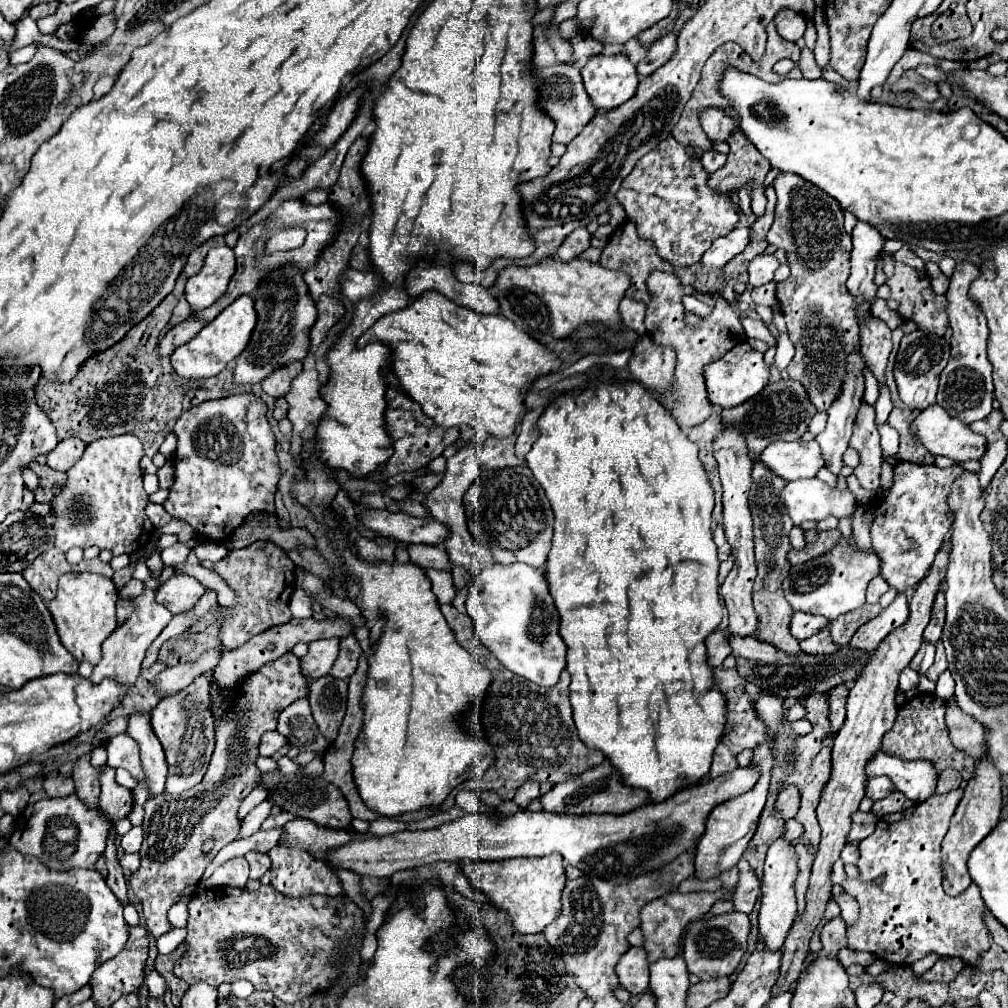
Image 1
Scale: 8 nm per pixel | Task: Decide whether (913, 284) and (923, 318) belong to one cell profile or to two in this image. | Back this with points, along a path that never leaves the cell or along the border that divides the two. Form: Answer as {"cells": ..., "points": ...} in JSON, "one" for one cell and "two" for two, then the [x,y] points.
{"cells":"one","points":[[918,301]]}

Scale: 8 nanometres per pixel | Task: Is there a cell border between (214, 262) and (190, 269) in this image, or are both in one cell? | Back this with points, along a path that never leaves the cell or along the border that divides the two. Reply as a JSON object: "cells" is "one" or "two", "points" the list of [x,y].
{"cells":"two","points":[[188,278],[194,277],[195,275],[197,275],[197,273],[199,273],[199,271],[201,271],[205,257],[209,252],[210,246]]}

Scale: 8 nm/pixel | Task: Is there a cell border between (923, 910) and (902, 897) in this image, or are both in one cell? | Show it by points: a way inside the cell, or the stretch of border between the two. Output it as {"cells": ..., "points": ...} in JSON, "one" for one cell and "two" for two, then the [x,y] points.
{"cells":"one","points":[[914,898]]}

